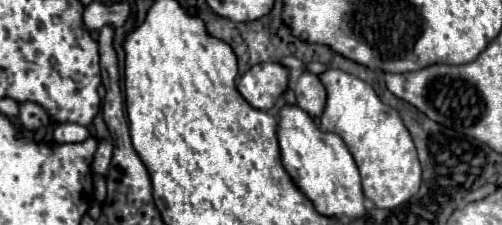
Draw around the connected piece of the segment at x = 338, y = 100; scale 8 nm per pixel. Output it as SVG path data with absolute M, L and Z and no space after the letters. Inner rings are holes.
M327 68L319 74L319 80L327 90L321 130L335 132L343 138L359 168L365 198L369 198L377 208L395 208L415 196L421 186L421 164L417 160L411 134L403 126L397 110L385 106L367 82L343 70Z

